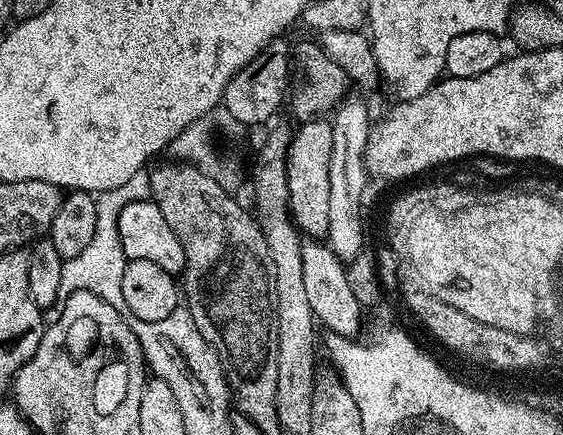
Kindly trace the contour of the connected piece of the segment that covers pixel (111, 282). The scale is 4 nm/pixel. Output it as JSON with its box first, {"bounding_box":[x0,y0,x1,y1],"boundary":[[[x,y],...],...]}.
{"bounding_box":[61,171,148,309],"boundary":[[[144,171],[135,173],[130,179],[126,179],[122,187],[114,187],[105,193],[95,194],[98,219],[94,223],[94,235],[88,246],[79,255],[74,255],[74,259],[64,259],[61,298],[74,295],[78,291],[90,291],[116,309],[124,309],[122,271],[126,258],[118,239],[118,215],[122,213],[122,207],[126,207],[126,203],[143,201],[148,196],[148,173]]]}

